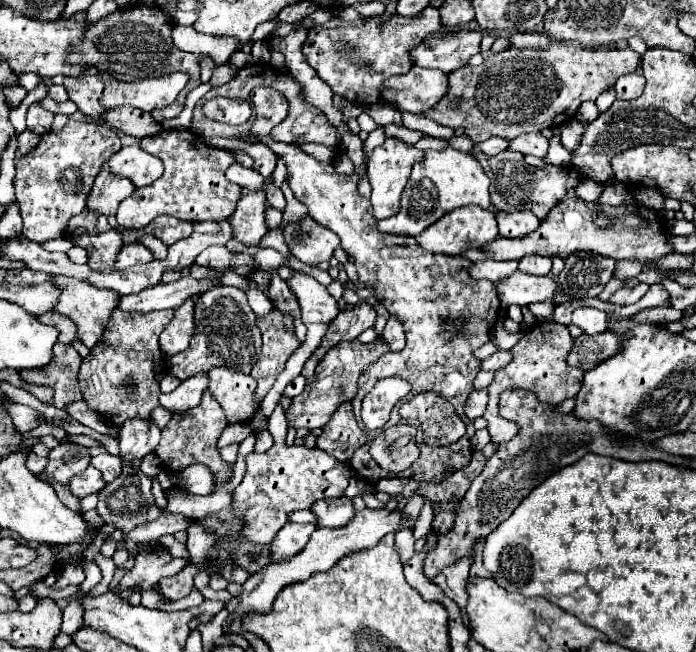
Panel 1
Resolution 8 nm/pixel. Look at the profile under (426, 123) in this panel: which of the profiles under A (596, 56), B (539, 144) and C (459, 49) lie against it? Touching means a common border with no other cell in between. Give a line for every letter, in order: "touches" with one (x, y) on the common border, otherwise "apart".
A: touches (438, 122)
B: apart
C: apart

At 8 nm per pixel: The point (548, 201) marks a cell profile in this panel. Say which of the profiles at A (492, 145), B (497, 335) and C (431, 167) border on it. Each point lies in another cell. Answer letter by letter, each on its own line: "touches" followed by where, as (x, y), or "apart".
A: touches (491, 155)
B: apart
C: touches (487, 175)

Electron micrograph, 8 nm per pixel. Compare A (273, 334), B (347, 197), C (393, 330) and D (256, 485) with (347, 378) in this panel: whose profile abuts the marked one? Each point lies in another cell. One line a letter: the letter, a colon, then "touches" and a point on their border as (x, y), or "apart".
A: apart
B: touches (361, 373)
C: touches (385, 342)
D: touches (286, 418)

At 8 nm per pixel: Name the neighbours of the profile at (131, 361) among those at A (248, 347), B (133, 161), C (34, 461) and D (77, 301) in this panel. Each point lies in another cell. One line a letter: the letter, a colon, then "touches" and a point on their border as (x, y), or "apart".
A: touches (166, 365)
B: apart
C: apart
D: touches (105, 328)

